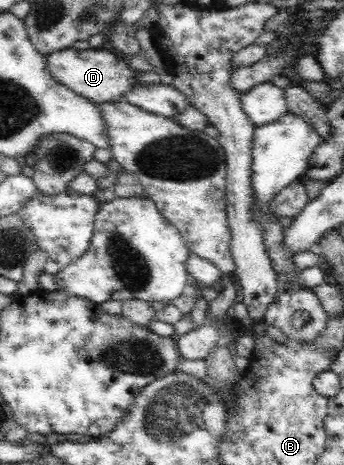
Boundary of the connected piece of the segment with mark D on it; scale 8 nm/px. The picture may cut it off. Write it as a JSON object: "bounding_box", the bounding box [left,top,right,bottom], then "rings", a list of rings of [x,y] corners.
{"bounding_box":[44,47,141,105],"rings":[[[71,47],[45,54],[44,60],[53,79],[83,99],[87,98],[97,105],[124,100],[125,92],[141,84],[136,75],[137,70],[129,66],[126,58],[118,58],[104,48],[78,50]]]}

